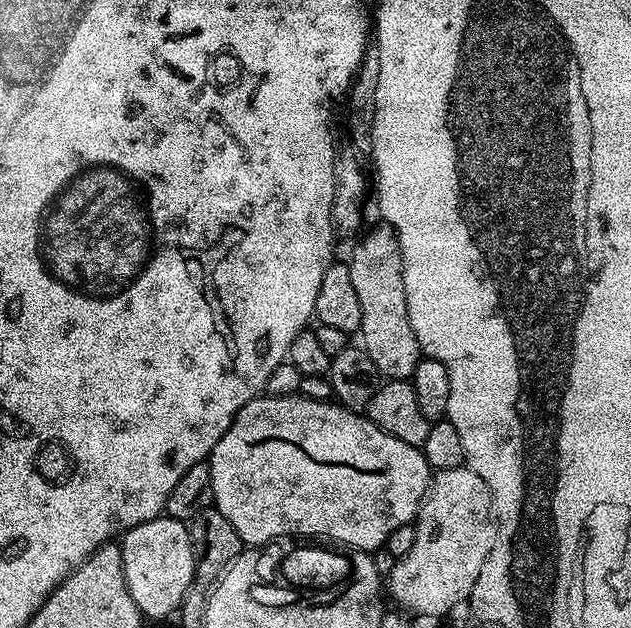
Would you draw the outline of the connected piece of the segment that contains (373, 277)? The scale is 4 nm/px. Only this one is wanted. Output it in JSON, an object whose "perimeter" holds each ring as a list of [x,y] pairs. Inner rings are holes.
{"perimeter":[[[382,220],[379,223],[379,226],[372,227],[370,231],[367,229],[357,239],[359,242],[355,244],[350,258],[348,257],[348,265],[352,272],[352,285],[356,287],[356,296],[360,300],[360,324],[362,325],[360,345],[363,350],[368,352],[368,356],[372,356],[372,364],[376,364],[379,375],[383,379],[409,380],[416,372],[416,364],[424,355],[416,340],[416,332],[412,332],[412,324],[408,320],[408,300],[404,296],[400,240],[389,222]]]}

